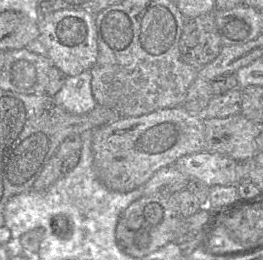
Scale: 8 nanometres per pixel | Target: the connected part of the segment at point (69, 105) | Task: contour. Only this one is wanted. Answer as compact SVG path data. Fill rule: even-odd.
M90 70L77 76L68 76L61 90L53 96L55 103L71 114L90 112L97 106L92 94L91 80Z

